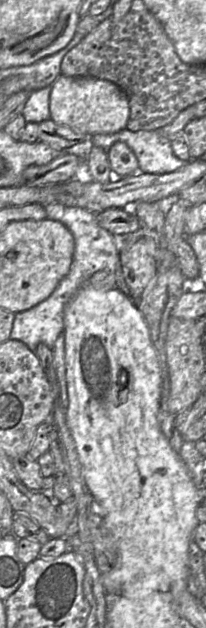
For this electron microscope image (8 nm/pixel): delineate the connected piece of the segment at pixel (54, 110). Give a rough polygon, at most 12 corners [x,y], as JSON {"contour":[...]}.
{"contour":[[60,75],[50,119],[87,135],[126,129],[115,83]]}

